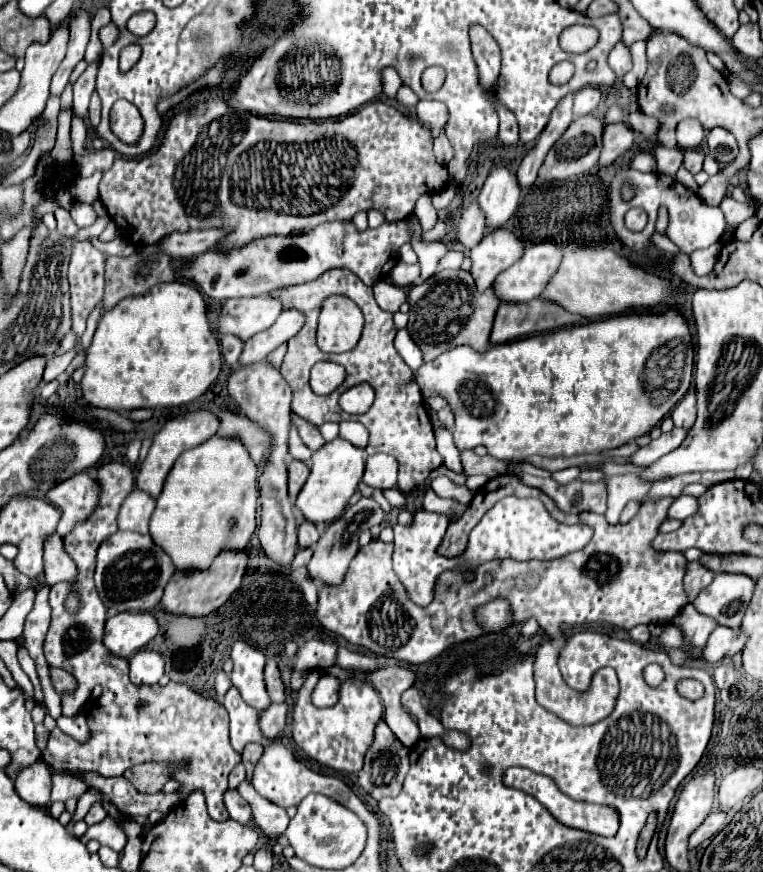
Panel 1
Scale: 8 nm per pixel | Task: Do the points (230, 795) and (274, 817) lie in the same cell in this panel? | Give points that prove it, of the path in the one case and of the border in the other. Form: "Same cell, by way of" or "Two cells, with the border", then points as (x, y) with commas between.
Two cells, with the border (237, 789), (240, 793), (240, 796), (242, 796), (251, 807), (252, 824)

